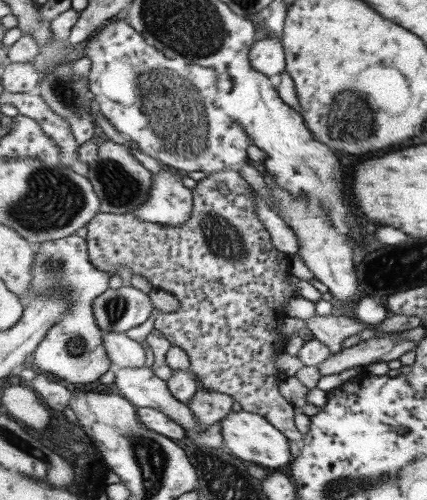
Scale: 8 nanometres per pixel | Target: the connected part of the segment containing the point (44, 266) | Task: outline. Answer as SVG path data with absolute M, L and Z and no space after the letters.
M70 235L63 239L40 244L39 253L32 266L33 298L52 291L70 291L72 306L67 315L47 332L44 341L33 354L33 363L44 373L56 375L74 385L96 383L102 375L114 368L114 363L104 346L104 334L95 317L94 301L111 288L111 272L104 271L90 260L86 239Z

